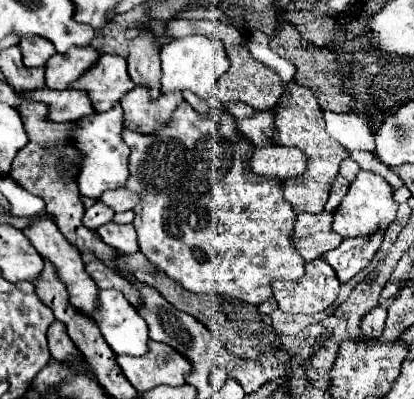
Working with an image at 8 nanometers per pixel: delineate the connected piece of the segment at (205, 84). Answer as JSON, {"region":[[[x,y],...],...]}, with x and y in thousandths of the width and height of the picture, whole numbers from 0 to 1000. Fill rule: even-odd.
{"region":[[[483,85],[449,90],[449,95],[435,95],[435,100],[401,110],[386,145],[391,145],[391,195],[386,195],[386,211],[391,211],[386,231],[391,236],[459,226],[478,246],[507,246],[507,241],[517,241],[517,226],[522,226],[531,190],[556,165],[536,110],[517,105],[498,90],[483,90]]]}

